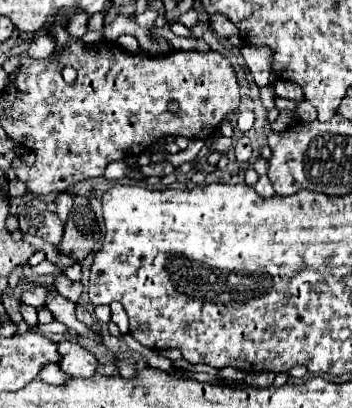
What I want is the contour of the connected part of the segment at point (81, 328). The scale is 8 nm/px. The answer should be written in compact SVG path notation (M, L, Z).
M33 282L33 284L35 284L35 286L45 286L45 288L47 288L45 306L53 312L55 320L63 322L67 328L75 330L77 334L81 334L81 336L85 336L85 338L99 340L99 334L95 334L91 328L87 328L83 322L77 320L77 316L75 316L75 304L73 304L73 302L69 302L69 300L63 298L63 296L59 296L57 290L55 290L55 288L49 288L47 284L37 284L37 282Z

